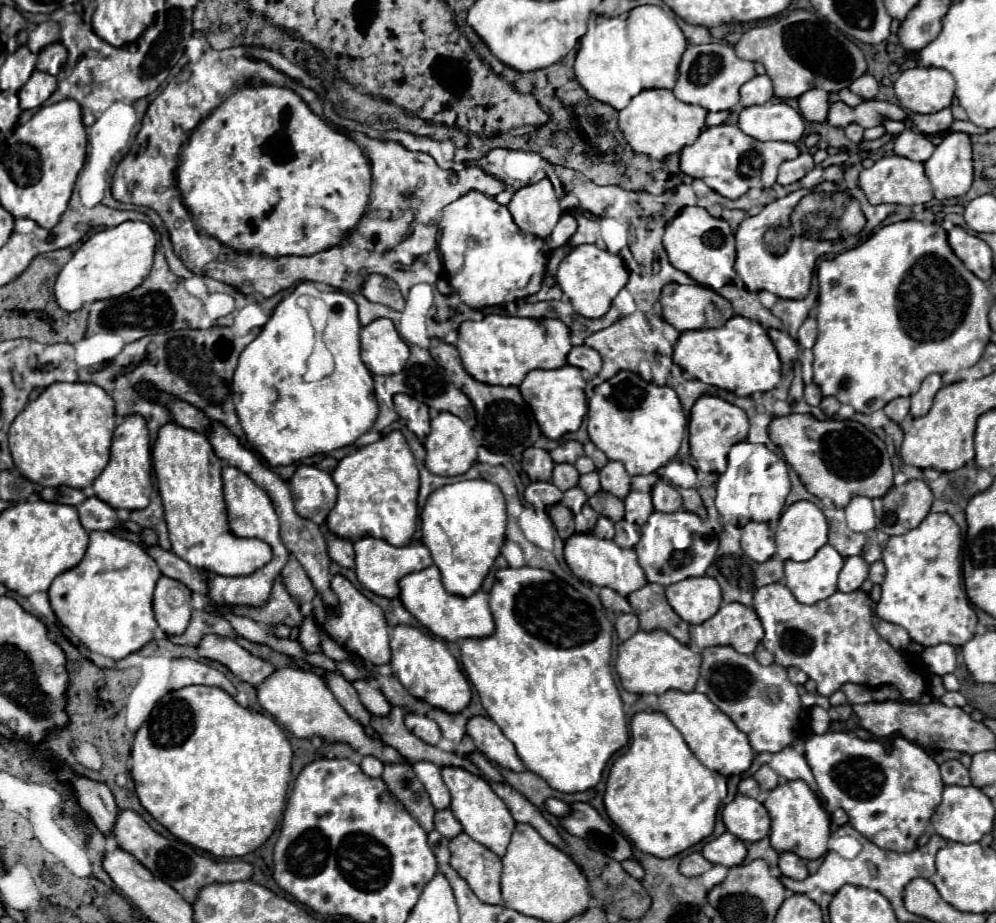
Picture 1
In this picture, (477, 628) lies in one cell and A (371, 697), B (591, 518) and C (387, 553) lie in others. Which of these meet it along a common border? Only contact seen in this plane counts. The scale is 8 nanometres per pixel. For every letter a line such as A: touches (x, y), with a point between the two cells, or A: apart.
A: apart
B: apart
C: touches (410, 573)

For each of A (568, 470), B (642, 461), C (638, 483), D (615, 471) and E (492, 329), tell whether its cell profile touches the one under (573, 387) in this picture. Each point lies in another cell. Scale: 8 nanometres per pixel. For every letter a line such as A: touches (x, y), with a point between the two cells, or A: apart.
A: apart
B: touches (587, 409)
C: apart
D: apart
E: touches (541, 368)

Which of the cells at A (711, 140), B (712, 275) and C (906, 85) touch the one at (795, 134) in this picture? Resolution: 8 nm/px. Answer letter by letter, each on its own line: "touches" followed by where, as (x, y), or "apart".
A: touches (760, 139)
B: apart
C: apart

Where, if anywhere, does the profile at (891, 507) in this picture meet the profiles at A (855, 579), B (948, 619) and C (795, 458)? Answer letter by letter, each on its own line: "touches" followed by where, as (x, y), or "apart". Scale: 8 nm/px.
A: apart
B: touches (910, 529)
C: touches (884, 493)

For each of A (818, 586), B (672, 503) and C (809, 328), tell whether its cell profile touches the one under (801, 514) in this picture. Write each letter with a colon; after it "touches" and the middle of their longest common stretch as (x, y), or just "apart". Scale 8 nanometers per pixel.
A: touches (809, 558)
B: apart
C: apart

